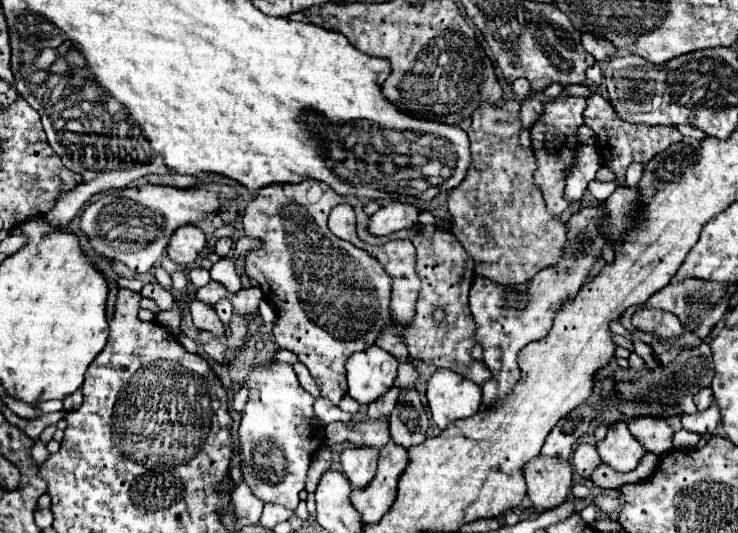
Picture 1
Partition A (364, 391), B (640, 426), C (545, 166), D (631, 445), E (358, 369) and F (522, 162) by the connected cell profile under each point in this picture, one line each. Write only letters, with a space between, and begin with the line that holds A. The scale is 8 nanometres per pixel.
A E
B
C
D
F

